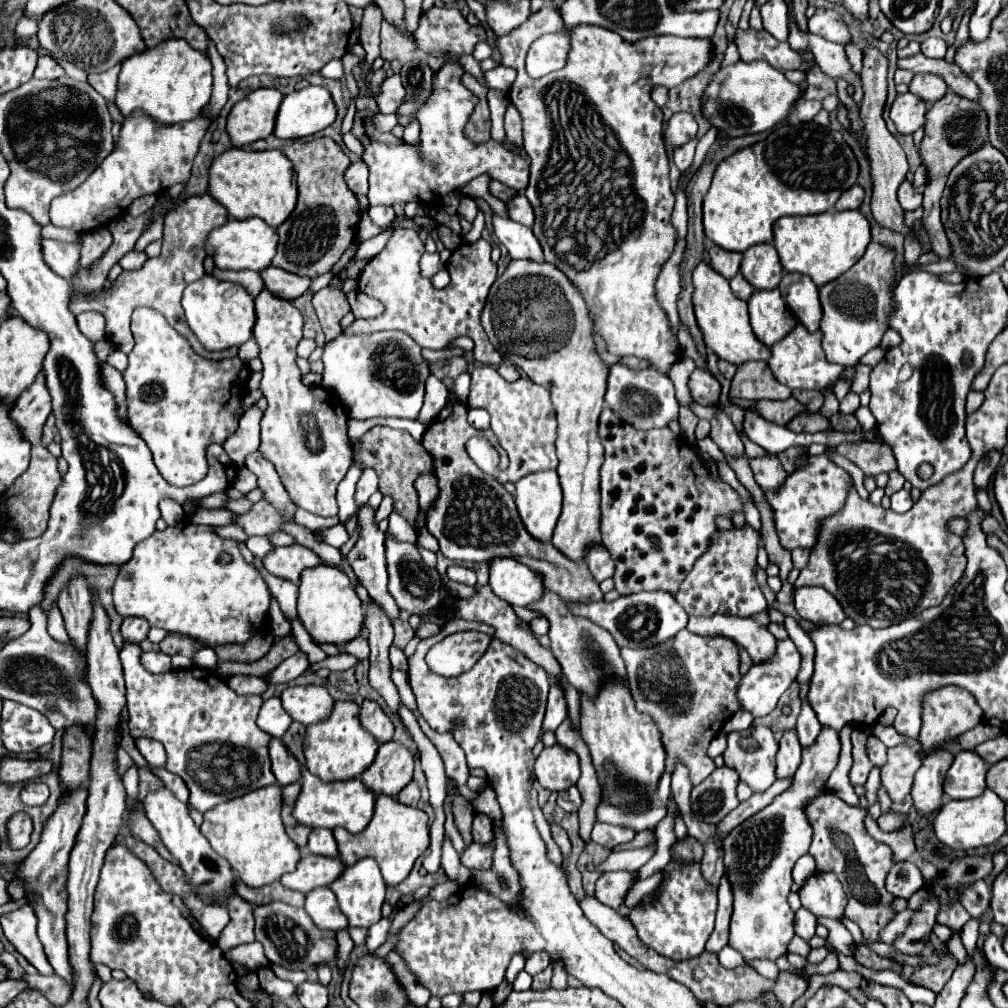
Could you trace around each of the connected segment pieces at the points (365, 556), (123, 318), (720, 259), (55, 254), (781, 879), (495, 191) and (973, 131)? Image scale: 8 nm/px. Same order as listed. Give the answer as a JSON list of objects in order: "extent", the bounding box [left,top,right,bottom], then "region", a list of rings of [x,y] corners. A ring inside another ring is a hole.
[{"extent":[346,503,398,619],"region":[[[362,503],[358,507],[358,525],[360,525],[360,537],[352,551],[346,555],[348,563],[352,565],[356,577],[362,581],[362,585],[368,589],[368,595],[388,613],[390,619],[398,617],[398,607],[392,595],[388,593],[388,571],[386,571],[386,559],[384,559],[384,533],[378,529],[378,523],[374,521],[376,509],[370,507],[368,503]]]},{"extent":[68,193,238,360],"region":[[[208,193],[204,195],[194,195],[188,201],[180,203],[166,219],[164,219],[164,245],[162,245],[162,253],[154,259],[148,259],[144,263],[144,267],[136,269],[136,271],[122,271],[122,275],[108,287],[108,289],[100,289],[94,293],[76,293],[74,289],[70,291],[72,299],[68,303],[68,309],[78,315],[82,311],[98,311],[106,317],[106,339],[120,351],[130,353],[134,347],[134,337],[130,331],[130,317],[132,311],[136,307],[152,307],[156,311],[160,311],[168,323],[172,323],[172,327],[176,331],[180,331],[190,345],[194,347],[194,351],[198,355],[212,360],[220,360],[231,358],[238,354],[238,347],[232,347],[220,352],[207,351],[196,339],[196,335],[192,335],[192,329],[188,327],[186,319],[184,319],[184,311],[180,305],[182,299],[182,291],[186,289],[188,283],[200,279],[204,275],[204,257],[206,257],[206,237],[212,229],[224,225],[230,219],[228,211],[216,203]]]},{"extent":[708,245,742,279],"region":[[[710,245],[708,255],[710,255],[710,267],[714,271],[718,271],[720,275],[724,275],[726,279],[732,279],[740,271],[742,253],[734,253],[734,251],[726,251],[718,245]]]},{"extent":[42,233,86,281],"region":[[[78,233],[78,239],[72,243],[66,241],[42,241],[42,251],[44,251],[44,261],[46,265],[58,273],[60,277],[74,281],[76,273],[82,269],[80,267],[80,247],[82,239],[86,233]]]},{"extent":[724,729,838,963],"region":[[[822,729],[820,739],[802,751],[802,763],[792,785],[778,795],[774,803],[732,829],[724,839],[724,867],[734,889],[734,913],[728,945],[740,951],[746,963],[754,959],[776,961],[788,953],[788,943],[794,937],[794,911],[788,905],[792,869],[796,861],[808,853],[812,843],[812,825],[808,823],[804,807],[826,789],[826,781],[838,763],[838,755],[838,733]]]},{"extent":[490,179,516,203],"region":[[[492,179],[492,181],[490,181],[490,193],[492,193],[494,197],[502,199],[504,203],[516,195],[516,191],[514,191],[514,189],[510,189],[508,185],[504,185],[504,183],[496,181],[496,179]]]},{"extent":[920,91,988,259],"region":[[[948,91],[926,113],[924,129],[926,129],[926,135],[922,139],[920,153],[922,153],[922,161],[928,169],[928,189],[924,193],[924,203],[922,203],[922,207],[924,207],[922,223],[924,223],[924,229],[932,243],[932,251],[940,259],[950,259],[952,255],[950,255],[950,247],[948,247],[948,237],[944,235],[944,227],[940,221],[940,195],[942,195],[944,183],[946,183],[952,167],[956,167],[956,163],[960,163],[960,159],[964,159],[964,155],[976,151],[984,143],[988,143],[988,117],[986,117],[984,107],[980,107],[976,101],[960,97],[954,91]]]}]

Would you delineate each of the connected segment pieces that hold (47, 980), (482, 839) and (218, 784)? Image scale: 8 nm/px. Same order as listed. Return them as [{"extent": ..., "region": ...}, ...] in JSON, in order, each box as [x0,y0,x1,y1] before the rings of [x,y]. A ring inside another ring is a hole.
[{"extent":[24,973,72,1007],"region":[[[54,973],[52,975],[24,975],[24,981],[32,989],[44,993],[46,999],[56,1007],[66,1005],[68,997],[70,997],[70,991],[72,991],[72,987],[68,983],[64,983],[64,979],[56,977]]]},{"extent":[472,815,492,843],"region":[[[476,815],[474,817],[472,837],[478,843],[490,843],[492,841],[492,821],[486,815]]]},{"extent":[120,643,276,813],"region":[[[126,643],[120,651],[124,677],[126,677],[126,707],[130,715],[130,735],[132,737],[150,737],[164,745],[168,761],[166,769],[180,775],[190,789],[190,805],[198,809],[200,813],[236,799],[240,795],[246,795],[250,791],[268,787],[276,783],[276,777],[270,769],[270,757],[268,757],[268,743],[272,735],[264,733],[256,725],[258,711],[262,707],[262,697],[258,695],[236,695],[224,679],[220,679],[214,671],[202,669],[202,667],[186,667],[186,669],[174,669],[166,675],[154,675],[140,663],[142,649],[140,645]]]}]

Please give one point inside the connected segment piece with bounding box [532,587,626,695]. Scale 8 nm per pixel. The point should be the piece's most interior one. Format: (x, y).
(586, 653)

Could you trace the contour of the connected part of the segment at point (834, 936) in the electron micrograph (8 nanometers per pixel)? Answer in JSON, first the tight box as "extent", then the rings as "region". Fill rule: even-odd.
{"extent":[818,917,856,956],"region":[[[820,917],[818,918],[818,923],[826,926],[829,930],[827,940],[832,947],[846,956],[854,954],[856,946],[853,937],[841,920]]]}

